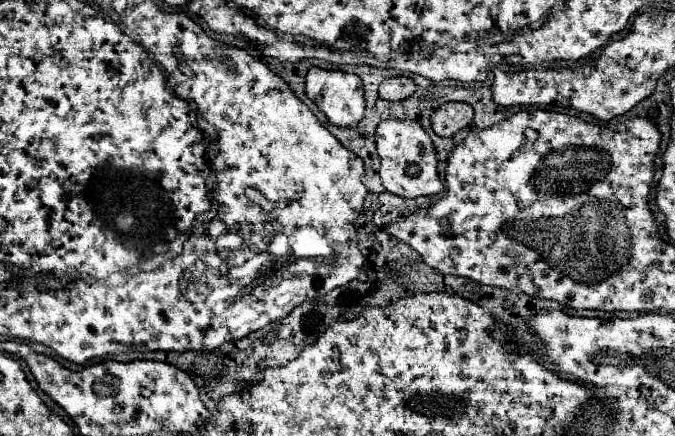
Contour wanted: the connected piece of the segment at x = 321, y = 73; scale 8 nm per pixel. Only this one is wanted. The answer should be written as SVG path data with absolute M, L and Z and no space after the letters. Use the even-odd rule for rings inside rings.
M311 66L305 78L305 92L325 112L327 120L335 126L355 126L363 116L365 110L363 84L357 74L345 74L341 70L323 70Z

